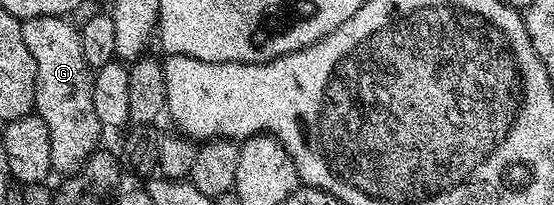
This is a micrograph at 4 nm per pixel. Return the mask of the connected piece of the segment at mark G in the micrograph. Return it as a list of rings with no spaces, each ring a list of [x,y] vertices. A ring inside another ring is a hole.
[[[38,16],[22,22],[22,37],[26,37],[26,49],[30,49],[30,57],[34,57],[36,66],[36,106],[35,114],[50,129],[50,159],[52,170],[60,177],[75,175],[87,163],[88,158],[101,146],[100,132],[102,126],[94,109],[94,93],[92,92],[94,71],[88,66],[86,57],[82,57],[80,32],[67,18],[61,16]]]

